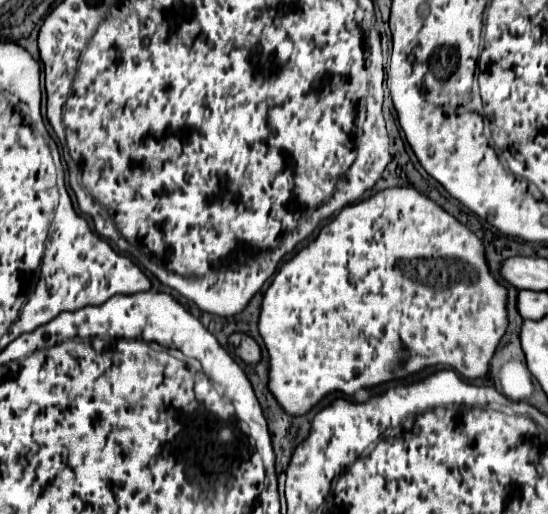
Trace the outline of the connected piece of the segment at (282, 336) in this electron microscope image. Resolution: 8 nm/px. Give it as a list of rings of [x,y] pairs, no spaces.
[[[386,188],[370,198],[364,198],[356,204],[350,204],[342,208],[320,232],[318,236],[308,242],[298,254],[294,254],[290,260],[286,260],[280,270],[276,272],[272,284],[264,292],[262,304],[260,304],[260,316],[258,316],[258,332],[264,340],[266,352],[268,352],[268,390],[284,408],[288,416],[304,416],[308,414],[316,404],[320,404],[328,394],[342,392],[346,396],[354,396],[360,388],[374,388],[380,384],[386,384],[394,380],[394,370],[402,366],[402,348],[406,338],[418,338],[418,370],[420,372],[428,366],[444,366],[450,370],[456,370],[468,380],[482,378],[488,372],[488,364],[496,352],[496,346],[500,344],[502,336],[506,334],[508,328],[508,290],[492,276],[488,262],[486,262],[486,252],[484,244],[480,238],[468,230],[464,224],[460,224],[454,216],[450,216],[440,204],[432,202],[424,194],[420,194],[414,188]]]

